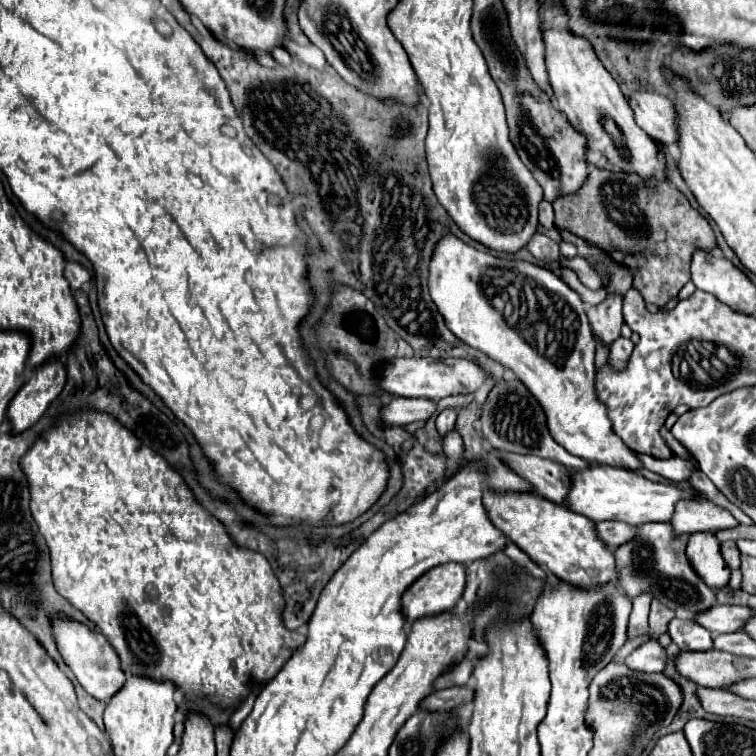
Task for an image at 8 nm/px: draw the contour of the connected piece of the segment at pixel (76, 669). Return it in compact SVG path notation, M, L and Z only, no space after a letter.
M54 618L54 636L58 644L58 652L62 654L66 666L74 672L80 686L96 700L108 702L126 682L124 672L120 670L120 662L116 658L116 652L112 646L108 646L108 640L98 632L90 630L80 622L72 622L66 618Z

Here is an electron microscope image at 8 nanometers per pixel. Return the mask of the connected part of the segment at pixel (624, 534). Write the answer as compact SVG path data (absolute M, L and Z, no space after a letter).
M600 522L600 524L596 524L596 530L598 530L600 538L604 542L608 542L608 546L618 548L636 536L638 526L630 526L624 522Z

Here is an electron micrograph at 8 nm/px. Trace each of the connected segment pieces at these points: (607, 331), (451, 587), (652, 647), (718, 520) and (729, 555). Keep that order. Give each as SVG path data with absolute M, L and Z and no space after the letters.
M608 294L606 302L602 302L598 306L588 306L586 316L588 316L588 322L590 322L590 328L592 328L594 336L602 344L610 346L620 336L620 328L624 324L622 296Z
M440 564L420 576L402 598L404 616L414 622L424 616L446 612L458 604L466 586L464 564Z
M650 640L626 658L626 666L636 672L662 672L666 666L666 652L656 640Z
M708 500L708 502L678 502L676 514L670 524L674 534L680 536L736 528L738 520L726 508Z
M722 542L722 556L730 570L740 568L740 550L736 548L736 542Z

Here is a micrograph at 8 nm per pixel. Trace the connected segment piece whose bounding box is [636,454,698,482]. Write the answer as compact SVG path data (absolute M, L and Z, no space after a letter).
M636 454L640 458L640 462L644 464L644 468L648 468L650 472L670 480L670 482L682 482L686 480L694 470L698 470L698 460L692 456L692 460L688 458L680 458L680 456L672 456L668 460L658 460L646 454Z

